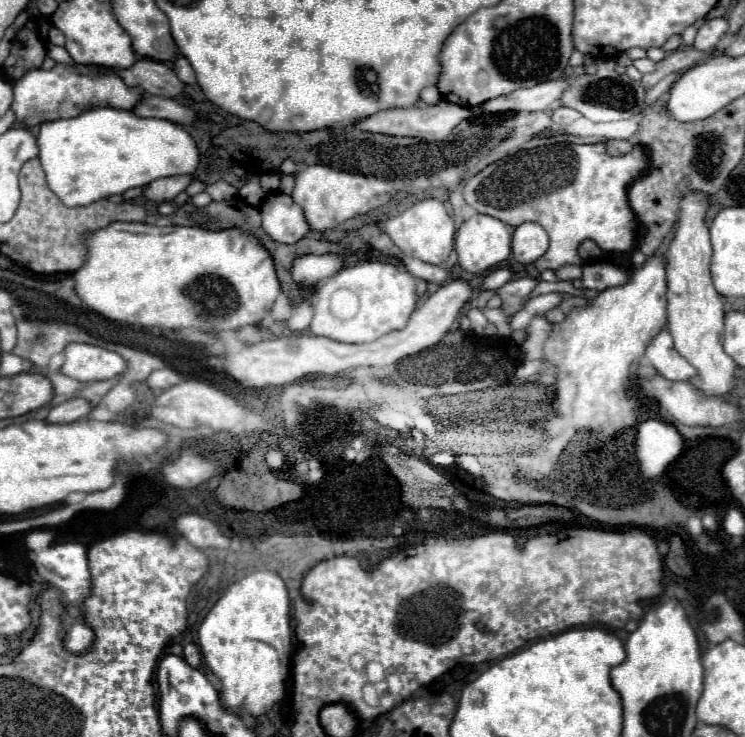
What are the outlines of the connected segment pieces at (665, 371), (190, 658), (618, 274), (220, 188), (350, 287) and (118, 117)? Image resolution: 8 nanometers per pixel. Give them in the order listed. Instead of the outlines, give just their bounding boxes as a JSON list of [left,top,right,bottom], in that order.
[[645,330,697,382],[185,644,201,668],[583,260,629,290],[205,180,237,200],[309,262,415,344],[37,106,201,206]]

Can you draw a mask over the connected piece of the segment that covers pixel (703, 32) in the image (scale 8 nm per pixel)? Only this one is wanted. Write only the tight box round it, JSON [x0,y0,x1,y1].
[693,18,729,52]

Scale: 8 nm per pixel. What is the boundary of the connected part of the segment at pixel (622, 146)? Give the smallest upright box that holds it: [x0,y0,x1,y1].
[605,140,633,156]

